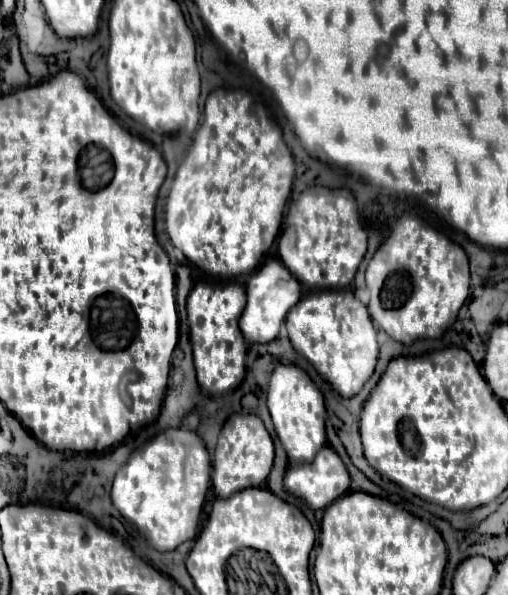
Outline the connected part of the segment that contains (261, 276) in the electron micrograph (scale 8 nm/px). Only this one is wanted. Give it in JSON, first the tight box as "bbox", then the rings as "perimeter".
{"bbox":[239,260,301,342],"perimeter":[[[269,260],[265,262],[247,282],[247,306],[239,318],[241,334],[247,342],[271,342],[281,328],[281,322],[285,320],[287,312],[299,302],[301,298],[301,284],[295,280],[295,276],[279,262]]]}

